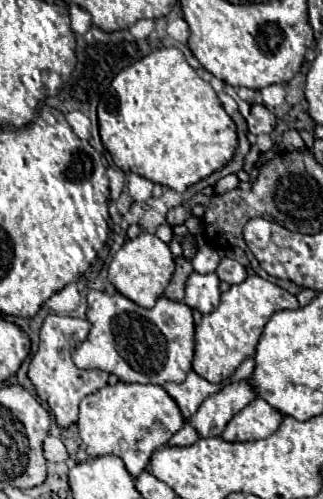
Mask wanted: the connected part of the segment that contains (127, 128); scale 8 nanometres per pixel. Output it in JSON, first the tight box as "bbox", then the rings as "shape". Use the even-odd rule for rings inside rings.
{"bbox":[98,48,238,192],"shape":[[[178,48],[154,50],[118,72],[100,98],[98,124],[104,148],[124,174],[144,176],[176,192],[224,168],[238,148],[236,124]]]}

